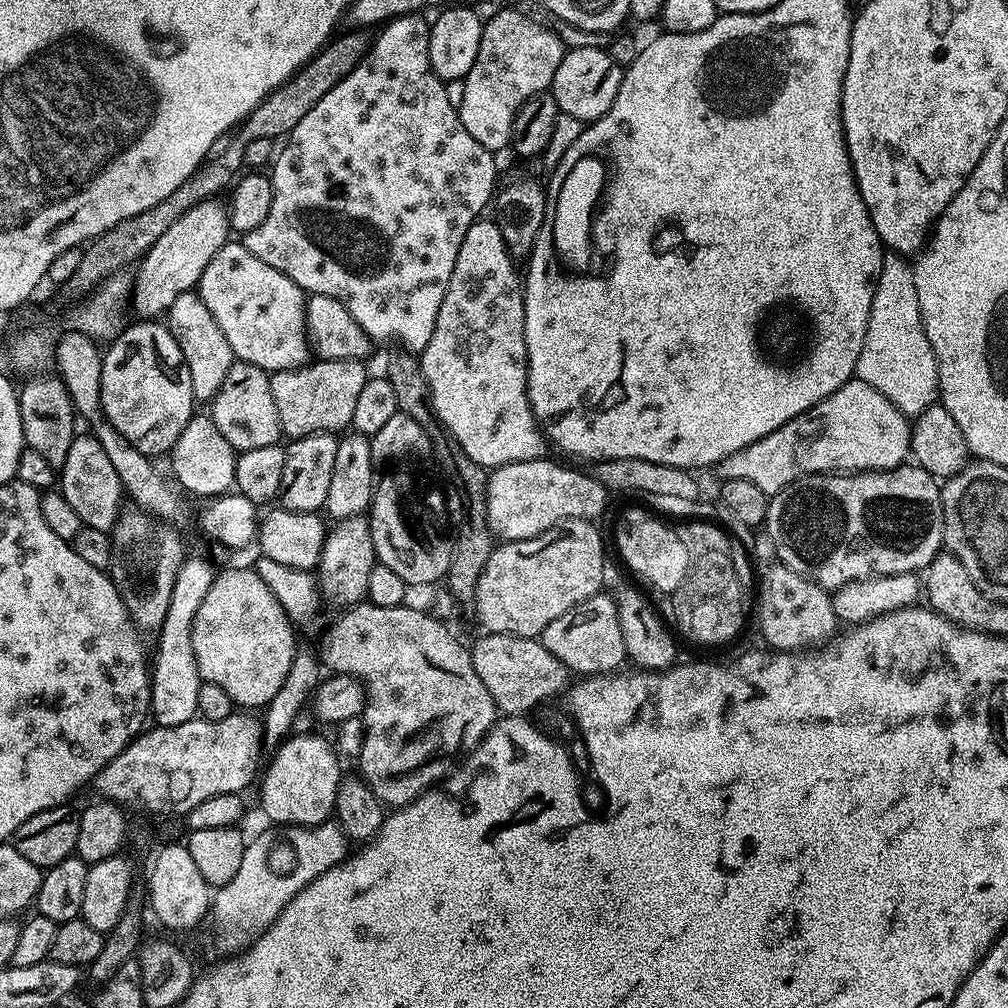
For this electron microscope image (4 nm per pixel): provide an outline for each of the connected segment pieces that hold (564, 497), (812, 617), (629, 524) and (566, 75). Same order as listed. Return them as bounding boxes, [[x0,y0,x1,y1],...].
[[488,458,610,541],[758,566,838,653],[616,508,692,594],[551,48,624,122]]

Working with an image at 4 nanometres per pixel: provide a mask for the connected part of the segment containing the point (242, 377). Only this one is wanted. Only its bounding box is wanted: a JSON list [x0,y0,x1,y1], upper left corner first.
[210,359,282,453]

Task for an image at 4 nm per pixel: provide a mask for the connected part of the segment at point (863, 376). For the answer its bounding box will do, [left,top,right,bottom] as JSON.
[855,254,940,416]

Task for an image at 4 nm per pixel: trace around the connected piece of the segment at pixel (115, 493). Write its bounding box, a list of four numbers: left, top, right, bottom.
[58,434,126,533]

